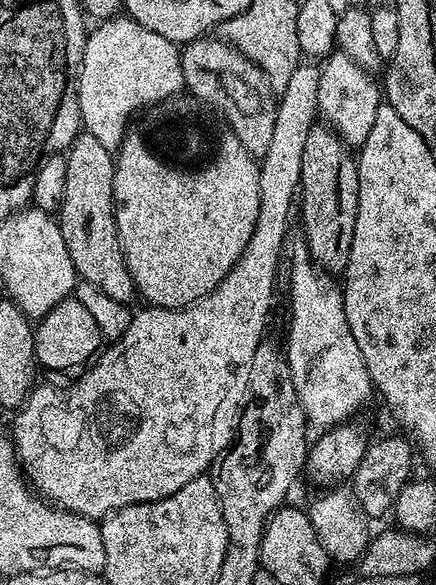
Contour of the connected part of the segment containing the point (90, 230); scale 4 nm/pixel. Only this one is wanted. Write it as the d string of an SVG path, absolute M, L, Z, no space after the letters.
M86 132L77 134L66 151L66 196L62 196L58 221L62 240L66 240L66 252L70 252L77 275L102 288L106 296L131 303L137 293L116 231L112 201L115 167L113 151L102 148L101 142Z

